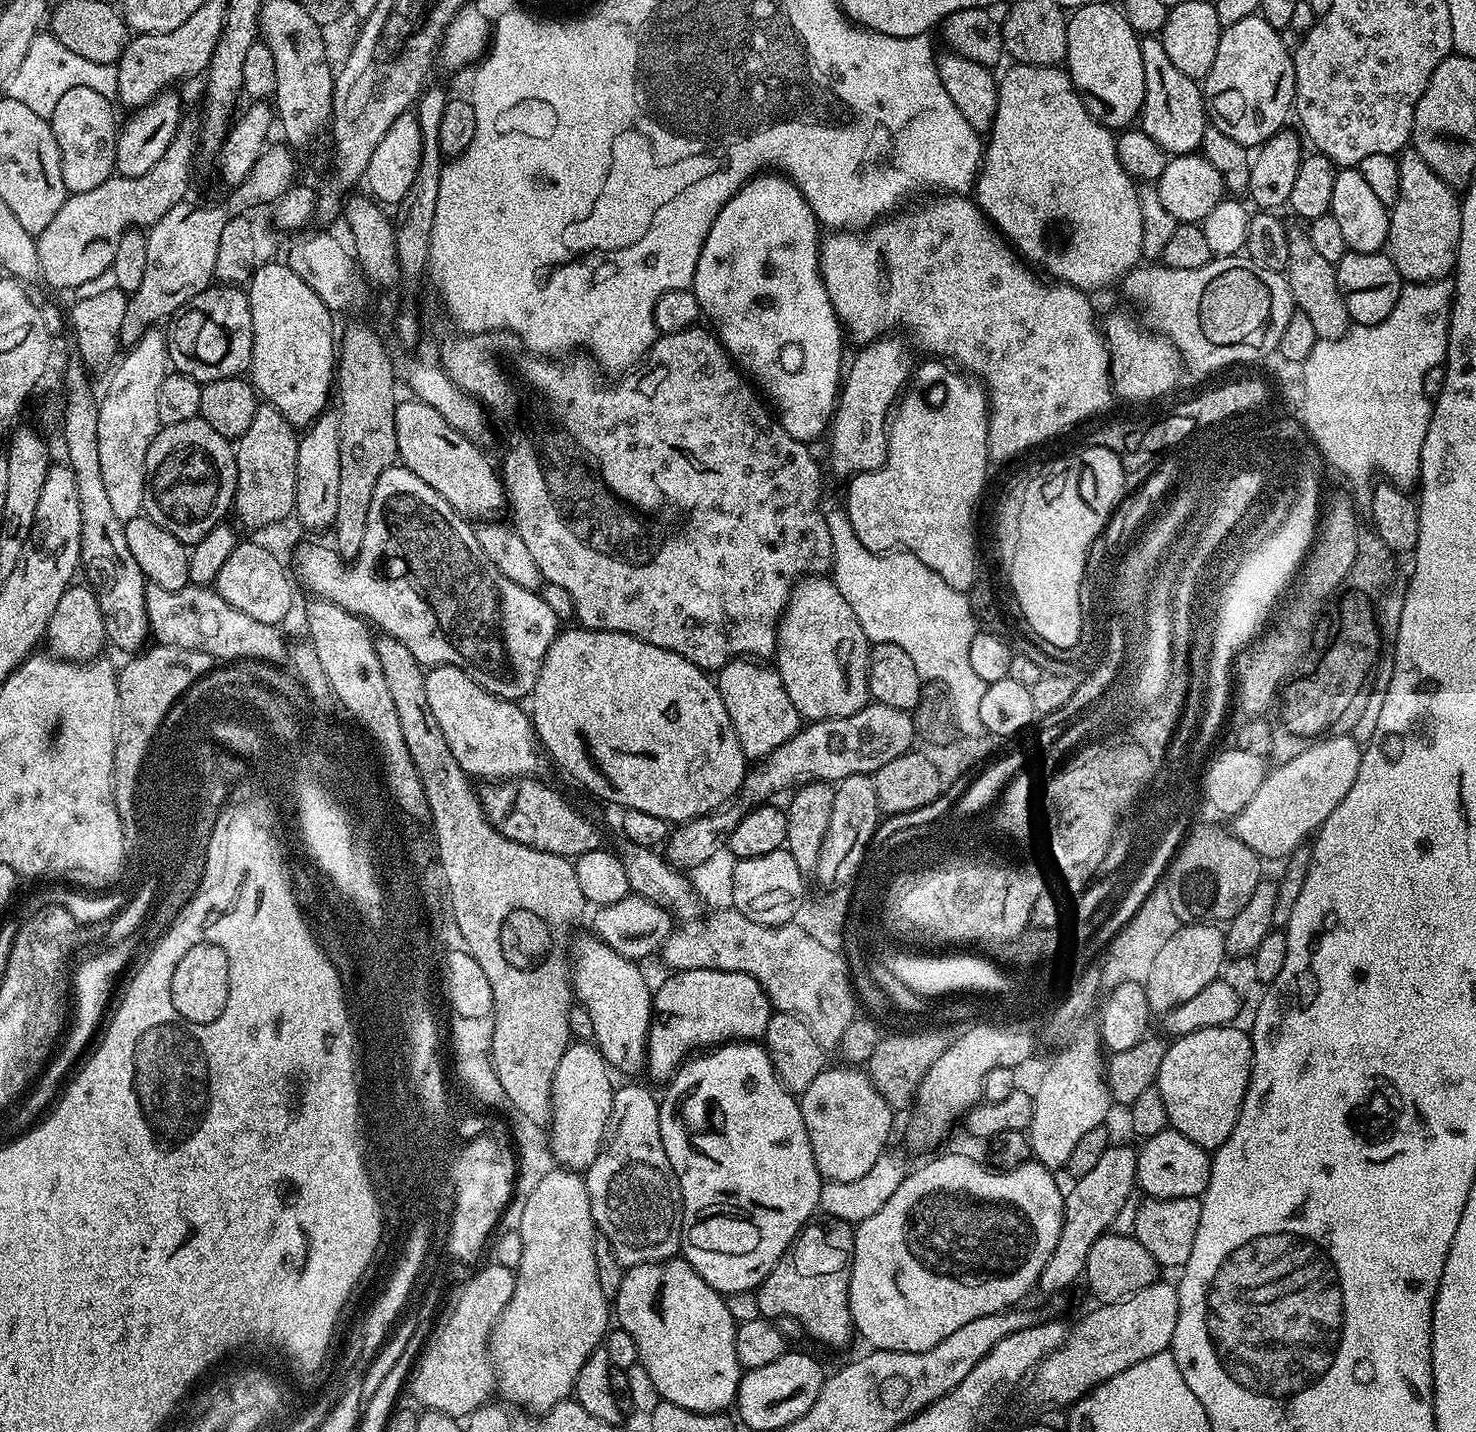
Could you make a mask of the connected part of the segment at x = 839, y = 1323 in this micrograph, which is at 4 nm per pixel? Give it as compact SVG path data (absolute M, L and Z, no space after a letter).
M831 1218L823 1221L825 1224L809 1222L800 1230L800 1235L792 1241L790 1247L784 1251L784 1257L776 1263L774 1270L755 1289L758 1298L758 1310L761 1317L775 1318L777 1316L789 1316L798 1318L802 1322L805 1333L813 1336L820 1344L829 1344L832 1348L844 1348L854 1340L852 1327L852 1315L850 1314L850 1302L848 1291L850 1290L850 1274L852 1273L852 1251L854 1250L853 1225L844 1223L843 1220Z

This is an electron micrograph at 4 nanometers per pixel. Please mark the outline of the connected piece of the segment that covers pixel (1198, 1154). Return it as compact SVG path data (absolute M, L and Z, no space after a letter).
M1171 1126L1162 1129L1158 1134L1147 1137L1141 1144L1144 1145L1139 1145L1136 1153L1136 1182L1139 1191L1145 1192L1143 1194L1145 1197L1154 1200L1203 1197L1210 1182L1210 1170L1212 1169L1212 1156L1209 1149L1198 1146L1198 1142L1190 1142L1190 1138L1186 1138L1186 1134L1176 1131Z

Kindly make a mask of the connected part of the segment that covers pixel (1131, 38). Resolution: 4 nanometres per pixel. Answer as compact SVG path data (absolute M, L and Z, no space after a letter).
M1090 2L1068 16L1066 71L1086 110L1100 124L1113 130L1127 129L1144 105L1146 82L1140 41L1141 37L1126 22L1117 5L1115 8L1112 4Z

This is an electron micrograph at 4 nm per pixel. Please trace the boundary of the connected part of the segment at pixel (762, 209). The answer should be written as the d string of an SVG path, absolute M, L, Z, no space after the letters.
M757 174L736 191L730 198L730 202L726 202L726 206L722 206L722 210L718 210L718 218L714 218L714 222L710 226L710 234L706 234L702 254L698 254L698 266L694 270L690 289L698 298L701 313L706 317L706 320L709 320L707 323L714 329L714 335L719 338L720 344L728 351L736 367L740 369L741 373L751 377L755 387L767 397L770 404L770 399L772 399L773 405L771 404L771 407L774 409L780 425L786 430L786 434L790 434L790 438L798 438L805 442L813 442L812 440L818 439L820 435L823 437L829 431L842 383L842 365L845 363L844 340L846 344L846 336L842 331L842 325L836 316L834 306L830 302L830 296L826 294L826 288L819 272L819 244L821 239L822 225L817 220L814 210L810 210L806 198L798 190L796 183L783 174Z

